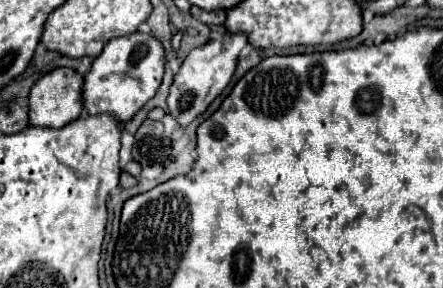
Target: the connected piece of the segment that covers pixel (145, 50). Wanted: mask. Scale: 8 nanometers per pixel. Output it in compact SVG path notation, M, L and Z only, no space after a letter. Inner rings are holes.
M134 32L130 36L112 38L102 54L94 58L82 82L82 104L88 114L110 114L126 124L158 90L164 74L164 46L150 34Z

